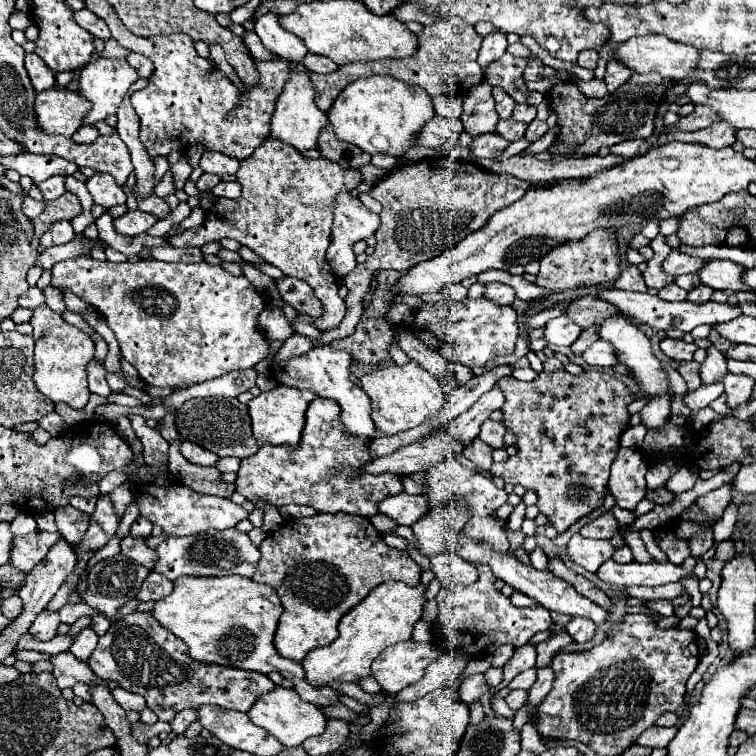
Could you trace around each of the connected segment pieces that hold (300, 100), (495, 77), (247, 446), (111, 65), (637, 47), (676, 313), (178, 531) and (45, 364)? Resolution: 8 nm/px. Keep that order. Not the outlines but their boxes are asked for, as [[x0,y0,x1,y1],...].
[[270,62,328,150],[484,52,544,106],[176,398,258,458],[80,58,138,124],[614,34,700,78],[596,288,742,332],[136,482,248,536],[30,304,94,408]]

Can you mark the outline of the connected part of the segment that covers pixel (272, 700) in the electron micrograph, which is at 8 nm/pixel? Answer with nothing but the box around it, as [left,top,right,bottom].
[248,686,326,748]

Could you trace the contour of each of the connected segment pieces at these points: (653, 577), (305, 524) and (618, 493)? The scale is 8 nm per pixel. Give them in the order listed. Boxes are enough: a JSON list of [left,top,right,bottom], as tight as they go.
[[596,558,694,586],[254,512,420,662],[608,448,648,510]]

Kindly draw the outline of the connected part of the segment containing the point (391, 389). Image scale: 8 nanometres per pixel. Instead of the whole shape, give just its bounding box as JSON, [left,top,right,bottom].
[360,362,446,434]

